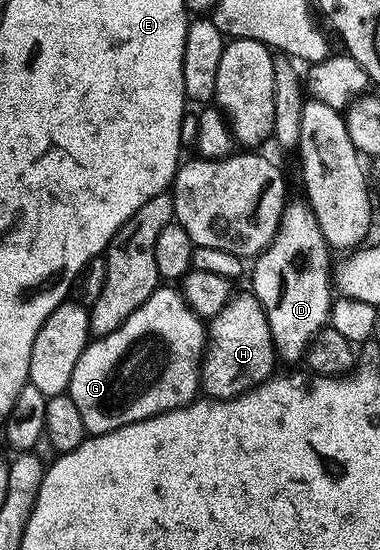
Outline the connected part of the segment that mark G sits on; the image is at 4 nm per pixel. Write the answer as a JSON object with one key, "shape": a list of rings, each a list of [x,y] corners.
{"shape":[[[159,287],[116,331],[91,340],[72,371],[68,395],[84,418],[87,434],[111,433],[126,425],[136,424],[163,414],[184,410],[195,400],[204,377],[204,358],[208,353],[208,329],[194,306],[174,287]]]}

